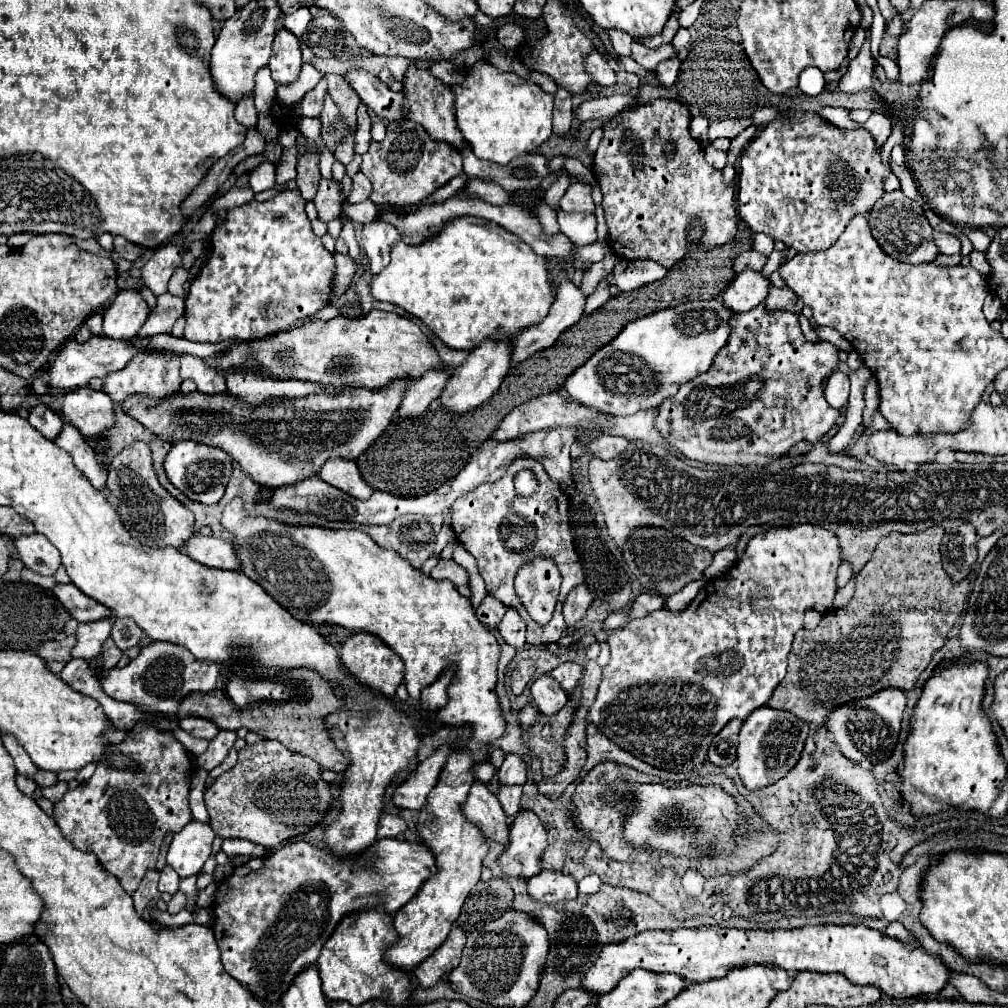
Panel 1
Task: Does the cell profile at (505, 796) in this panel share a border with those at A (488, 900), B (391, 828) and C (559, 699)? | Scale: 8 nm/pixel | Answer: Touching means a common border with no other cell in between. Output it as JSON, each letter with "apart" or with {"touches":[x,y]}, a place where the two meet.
{"A":"apart","B":"apart","C":"apart"}

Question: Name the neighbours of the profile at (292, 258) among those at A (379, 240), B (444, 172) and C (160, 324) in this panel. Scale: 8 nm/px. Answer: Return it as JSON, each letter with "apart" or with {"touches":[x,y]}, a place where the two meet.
{"A":"apart","B":"apart","C":{"touches":[184,308]}}

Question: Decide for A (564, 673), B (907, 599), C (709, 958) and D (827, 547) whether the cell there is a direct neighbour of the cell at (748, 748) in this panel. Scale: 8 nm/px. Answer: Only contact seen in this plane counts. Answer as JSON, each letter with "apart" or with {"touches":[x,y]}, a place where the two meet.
{"A":"apart","B":{"touches":[790,713]},"C":"apart","D":{"touches":[752,711]}}

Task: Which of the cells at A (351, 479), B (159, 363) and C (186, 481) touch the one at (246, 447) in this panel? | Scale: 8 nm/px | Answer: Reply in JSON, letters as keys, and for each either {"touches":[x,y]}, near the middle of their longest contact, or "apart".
{"A":{"touches":[334,457]},"B":{"touches":[150,396]},"C":{"touches":[208,445]}}

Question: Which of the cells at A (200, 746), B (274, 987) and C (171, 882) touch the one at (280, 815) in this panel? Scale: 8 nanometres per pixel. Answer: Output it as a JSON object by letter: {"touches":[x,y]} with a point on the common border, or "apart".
{"A":"apart","B":{"touches":[281,844]},"C":"apart"}

